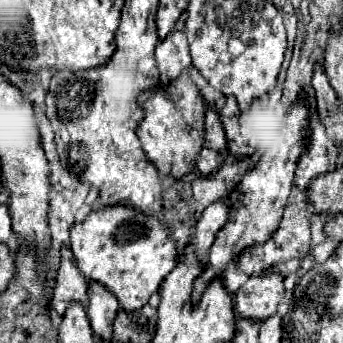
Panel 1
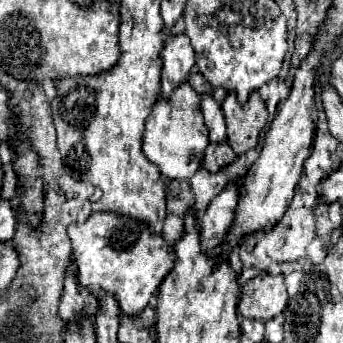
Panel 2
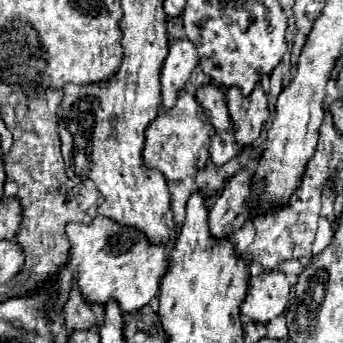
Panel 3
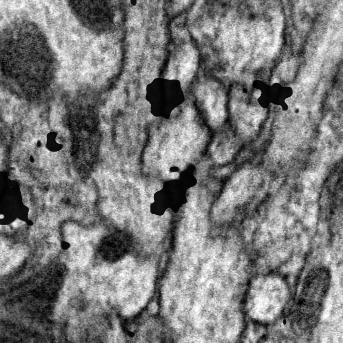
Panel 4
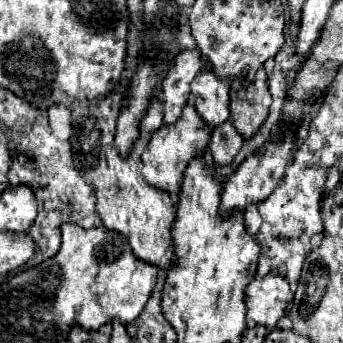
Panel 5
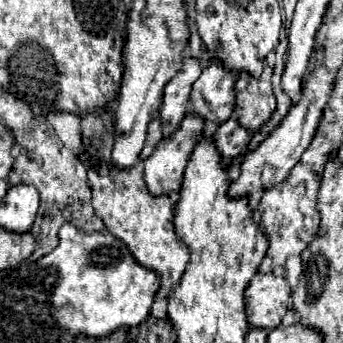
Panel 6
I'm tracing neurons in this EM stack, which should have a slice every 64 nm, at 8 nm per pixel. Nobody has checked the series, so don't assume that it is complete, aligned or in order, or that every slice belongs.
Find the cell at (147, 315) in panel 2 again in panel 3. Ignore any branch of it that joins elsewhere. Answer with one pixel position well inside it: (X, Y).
(143, 329)

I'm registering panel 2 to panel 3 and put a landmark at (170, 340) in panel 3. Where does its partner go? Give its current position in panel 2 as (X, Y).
(169, 342)

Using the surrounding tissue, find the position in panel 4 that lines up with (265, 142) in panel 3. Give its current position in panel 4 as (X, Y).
(263, 144)

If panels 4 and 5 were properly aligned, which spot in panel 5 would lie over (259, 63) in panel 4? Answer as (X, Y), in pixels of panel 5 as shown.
(259, 63)

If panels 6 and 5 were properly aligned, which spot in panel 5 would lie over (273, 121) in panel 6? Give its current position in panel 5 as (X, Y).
(268, 121)

